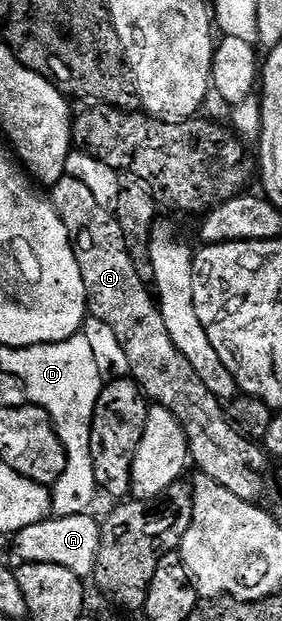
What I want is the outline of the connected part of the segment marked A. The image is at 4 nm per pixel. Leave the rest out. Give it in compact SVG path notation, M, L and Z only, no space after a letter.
M92 514L59 515L39 521L35 525L27 525L27 529L17 532L17 555L21 563L46 563L47 565L63 565L63 569L71 569L83 581L92 576L97 568L99 545L101 544L101 523L92 519Z

